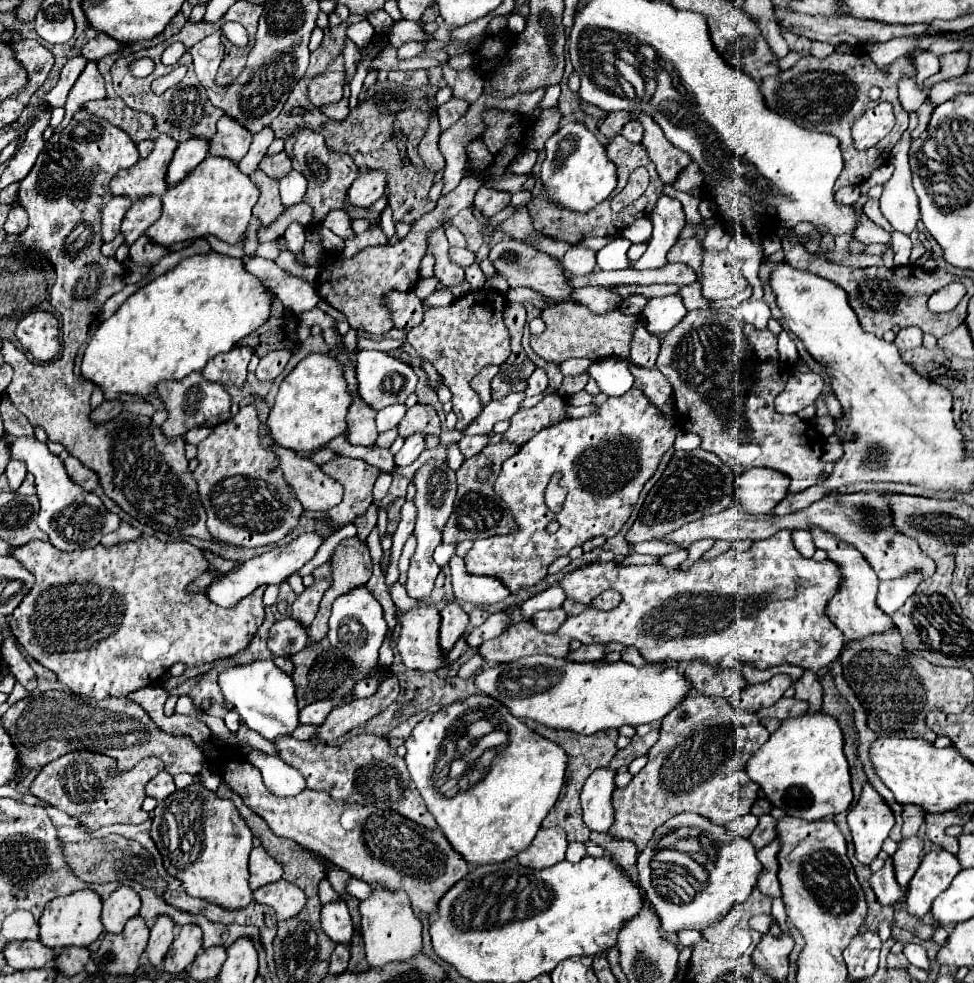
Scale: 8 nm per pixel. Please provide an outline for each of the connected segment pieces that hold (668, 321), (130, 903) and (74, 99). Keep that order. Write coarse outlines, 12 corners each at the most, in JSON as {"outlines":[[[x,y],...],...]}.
{"outlines":[[[681,296],[649,298],[641,316],[661,336],[677,326],[687,308]],[[119,886],[103,900],[103,928],[119,934],[139,914],[139,896]],[[89,62],[65,102],[61,132],[89,100],[105,96],[105,80]]]}

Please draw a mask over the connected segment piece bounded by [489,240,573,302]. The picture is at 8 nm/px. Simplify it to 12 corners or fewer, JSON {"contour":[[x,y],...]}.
{"contour":[[517,242],[489,254],[511,288],[565,302],[573,292],[557,260]]}

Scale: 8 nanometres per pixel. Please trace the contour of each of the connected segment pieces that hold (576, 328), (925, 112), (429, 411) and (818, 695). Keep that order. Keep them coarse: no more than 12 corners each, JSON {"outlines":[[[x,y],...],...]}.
{"outlines":[[[577,302],[541,312],[545,362],[629,358],[641,316]],[[930,90],[926,100],[917,110],[919,123],[911,133],[917,139],[927,128],[933,111],[929,102]],[[415,404],[397,424],[401,438],[439,436],[437,412]],[[813,672],[795,682],[795,696],[809,702],[807,714],[821,712],[823,688]]]}

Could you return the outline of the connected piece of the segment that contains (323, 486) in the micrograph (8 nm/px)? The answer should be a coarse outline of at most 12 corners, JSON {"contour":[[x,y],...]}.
{"contour":[[275,450],[305,510],[331,510],[343,486],[317,464]]}

